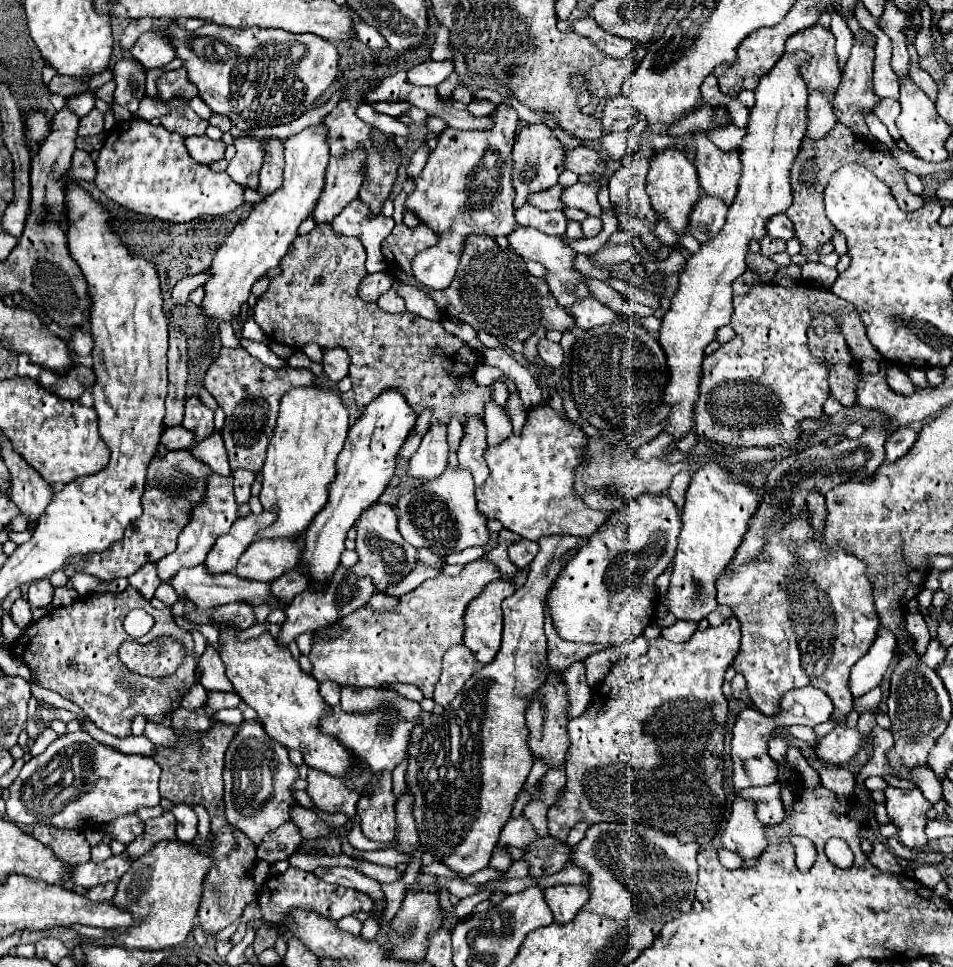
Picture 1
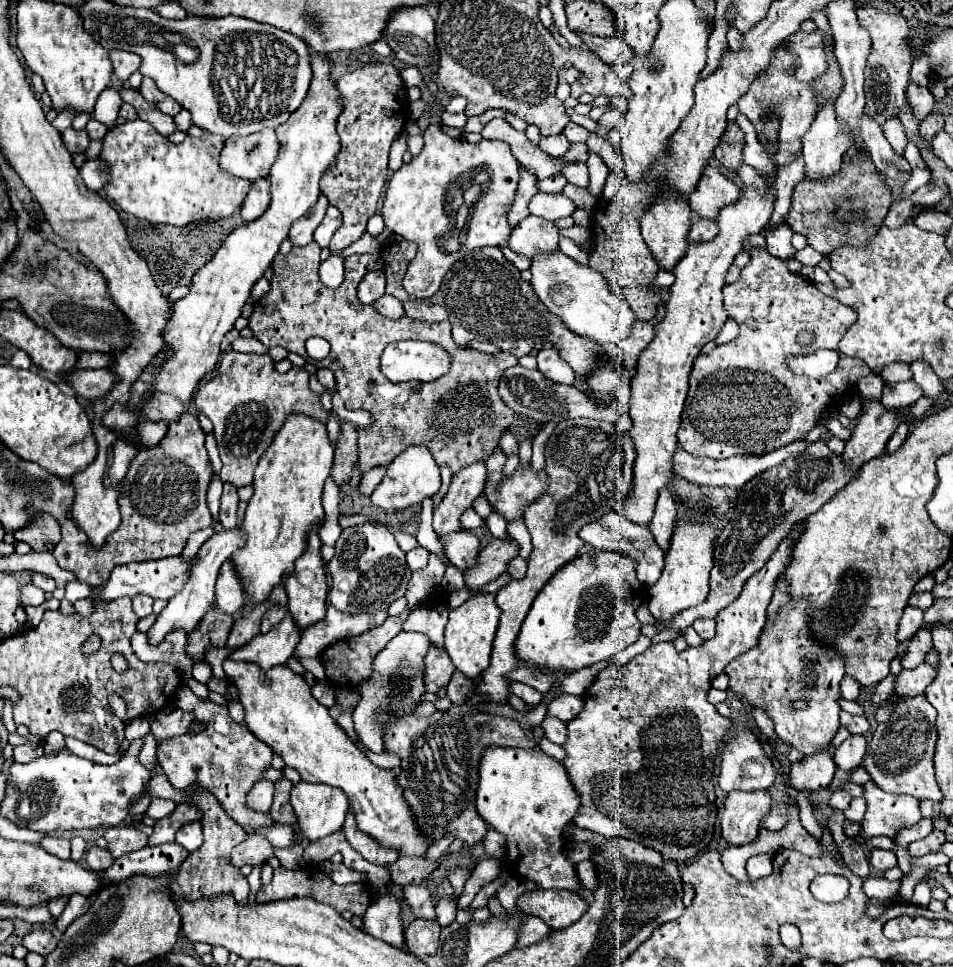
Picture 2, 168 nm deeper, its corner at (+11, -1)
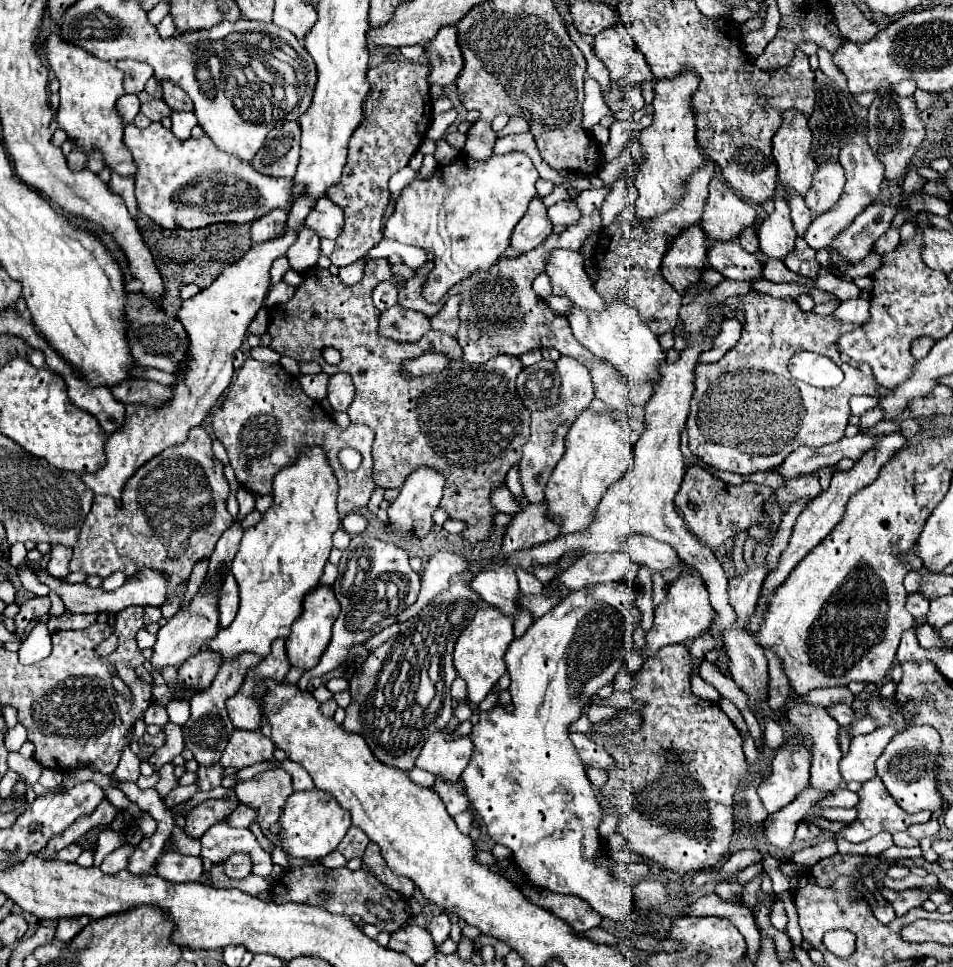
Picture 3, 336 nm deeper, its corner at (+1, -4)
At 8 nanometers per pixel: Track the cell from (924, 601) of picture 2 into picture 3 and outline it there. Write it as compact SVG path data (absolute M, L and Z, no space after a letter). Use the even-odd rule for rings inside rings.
M912 593L908 595L908 603L906 603L906 609L916 617L916 615L926 615L928 613L928 607L930 607L930 601L926 595L922 593Z

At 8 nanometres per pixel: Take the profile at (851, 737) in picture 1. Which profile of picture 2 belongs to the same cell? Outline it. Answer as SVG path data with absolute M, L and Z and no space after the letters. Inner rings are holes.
M828 750L802 758L790 766L788 784L798 792L818 792L828 788L836 772L836 764Z

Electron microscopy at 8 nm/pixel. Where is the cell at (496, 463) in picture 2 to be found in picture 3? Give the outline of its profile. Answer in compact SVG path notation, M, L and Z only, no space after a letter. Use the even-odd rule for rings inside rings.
M502 483L502 485L498 485L492 493L490 493L490 501L492 501L492 505L498 509L498 511L502 511L502 513L514 513L516 511L516 503L514 503L514 499L512 499L512 493L510 493L510 489Z

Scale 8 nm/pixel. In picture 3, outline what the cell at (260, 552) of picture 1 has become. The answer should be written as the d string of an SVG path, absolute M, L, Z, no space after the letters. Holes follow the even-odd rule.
M232 573L226 575L222 591L220 591L220 603L218 603L218 611L220 611L220 627L228 627L238 611L238 583L232 577Z

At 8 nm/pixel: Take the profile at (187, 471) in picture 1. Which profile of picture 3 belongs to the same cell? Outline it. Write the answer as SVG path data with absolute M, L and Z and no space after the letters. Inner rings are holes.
M194 427L184 443L164 449L126 481L120 505L108 495L94 497L68 569L102 579L116 571L130 577L144 567L158 569L170 575L168 595L172 595L174 587L190 577L194 563L212 555L216 541L234 521L226 511L230 489L222 467L212 453L210 435Z

